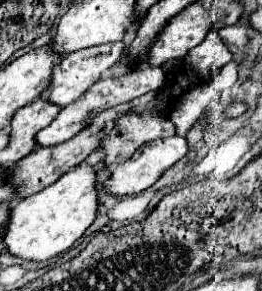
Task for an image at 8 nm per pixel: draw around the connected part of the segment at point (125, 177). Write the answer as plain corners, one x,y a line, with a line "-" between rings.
179,134
169,136
169,138
161,138
161,140
147,142
147,144
141,146
127,162
119,164
119,166
113,170
111,178
103,182
103,188
107,188
109,194
113,194
113,196
139,194
139,192
143,192
145,188
153,186
153,184
163,176
163,172
165,172
167,168
171,168
177,160
181,160
181,158
187,154
187,148
189,148
187,138
185,138
185,136
179,136

